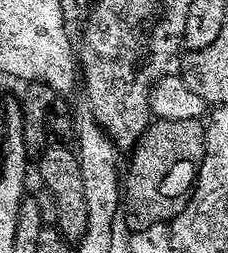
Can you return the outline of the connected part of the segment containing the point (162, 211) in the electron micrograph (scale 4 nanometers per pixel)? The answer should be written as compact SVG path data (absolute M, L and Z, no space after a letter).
M176 119L175 121L155 120L142 134L132 150L128 168L124 173L122 209L124 225L131 234L144 231L156 224L167 224L184 211L187 198L170 193L186 185L185 161L197 163L206 150L206 130L199 119Z

